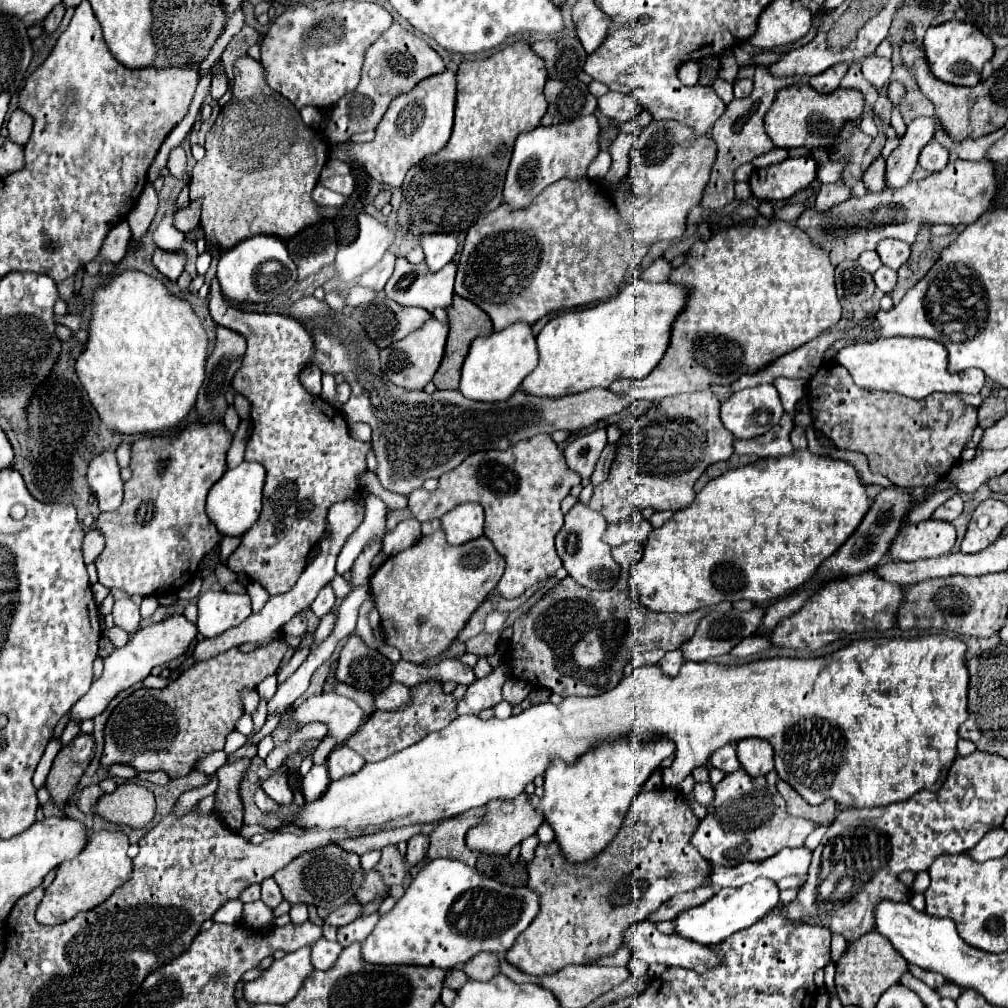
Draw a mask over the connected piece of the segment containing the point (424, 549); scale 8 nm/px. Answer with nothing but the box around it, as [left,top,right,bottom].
[369,530,503,664]

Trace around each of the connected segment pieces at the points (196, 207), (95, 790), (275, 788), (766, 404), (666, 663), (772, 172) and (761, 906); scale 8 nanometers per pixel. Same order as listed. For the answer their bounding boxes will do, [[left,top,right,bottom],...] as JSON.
[[173,200,201,232],[77,786,103,814],[261,774,293,804],[721,384,783,438],[657,650,683,676],[751,156,817,200],[675,878,779,946]]

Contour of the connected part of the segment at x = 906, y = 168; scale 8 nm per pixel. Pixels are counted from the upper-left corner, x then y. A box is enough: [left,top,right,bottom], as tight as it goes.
[887,116,937,188]

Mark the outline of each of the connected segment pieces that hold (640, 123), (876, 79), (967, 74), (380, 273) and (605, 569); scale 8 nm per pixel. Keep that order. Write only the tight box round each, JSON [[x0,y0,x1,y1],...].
[[617,110,651,136],[863,56,891,90],[923,20,995,86],[361,252,395,290],[555,502,619,590]]

